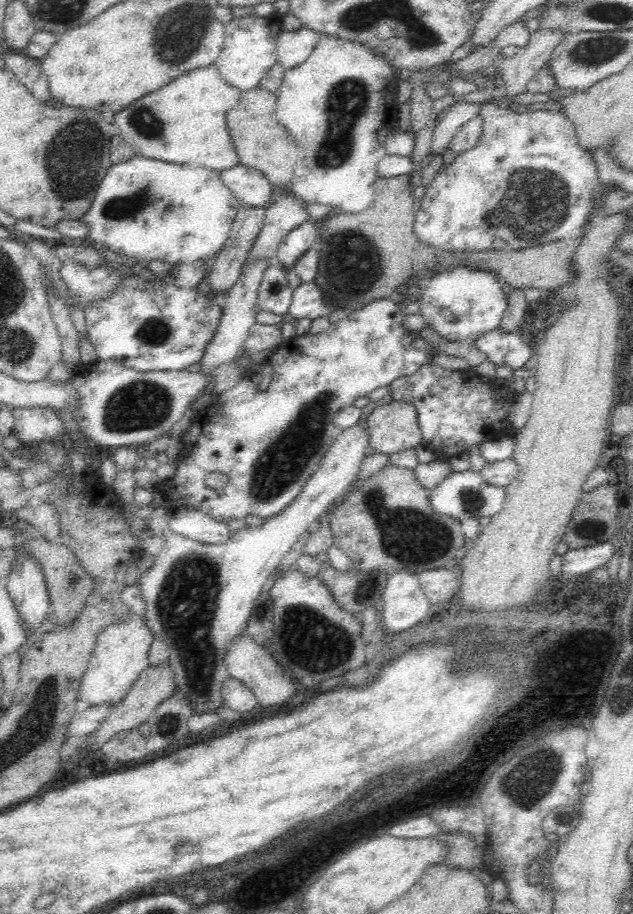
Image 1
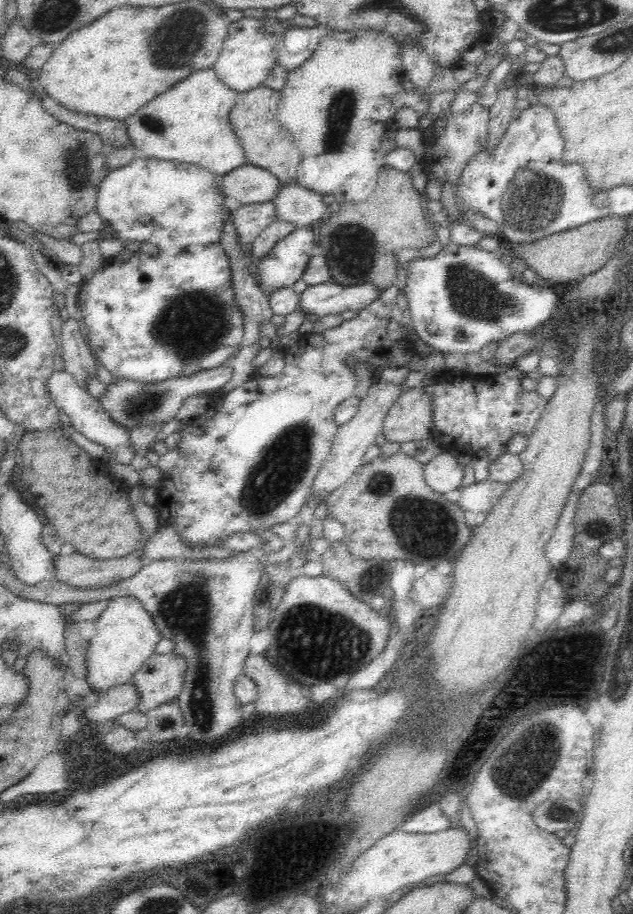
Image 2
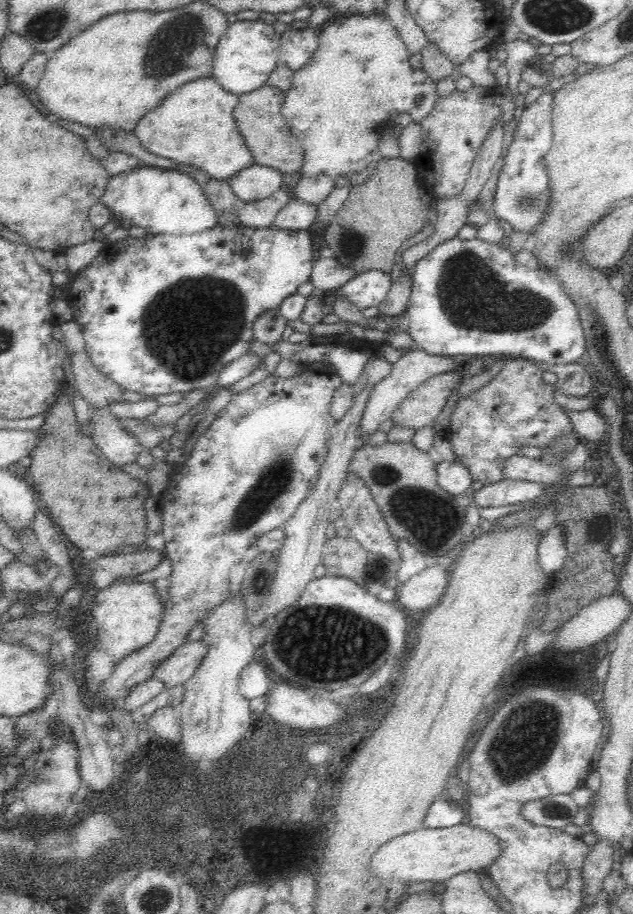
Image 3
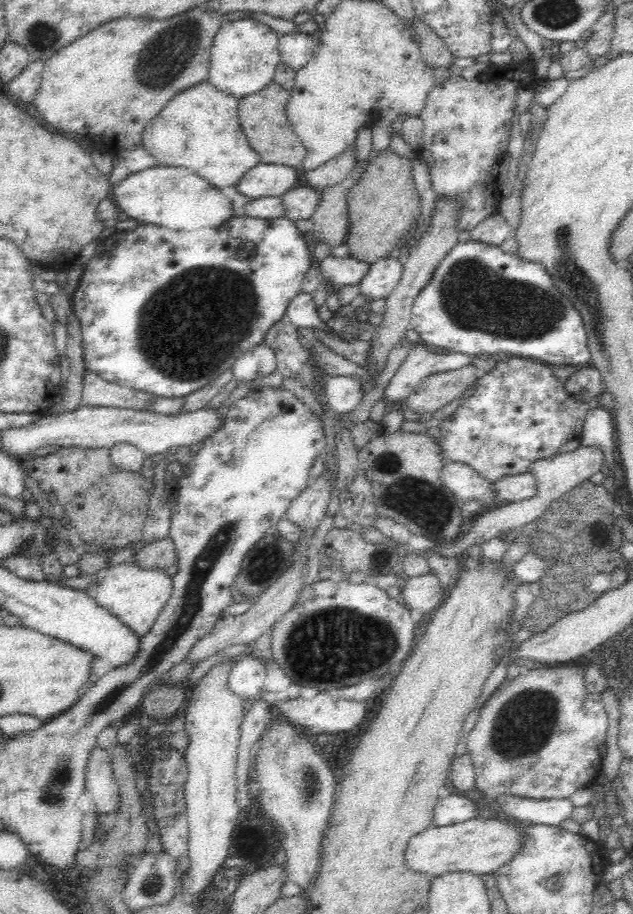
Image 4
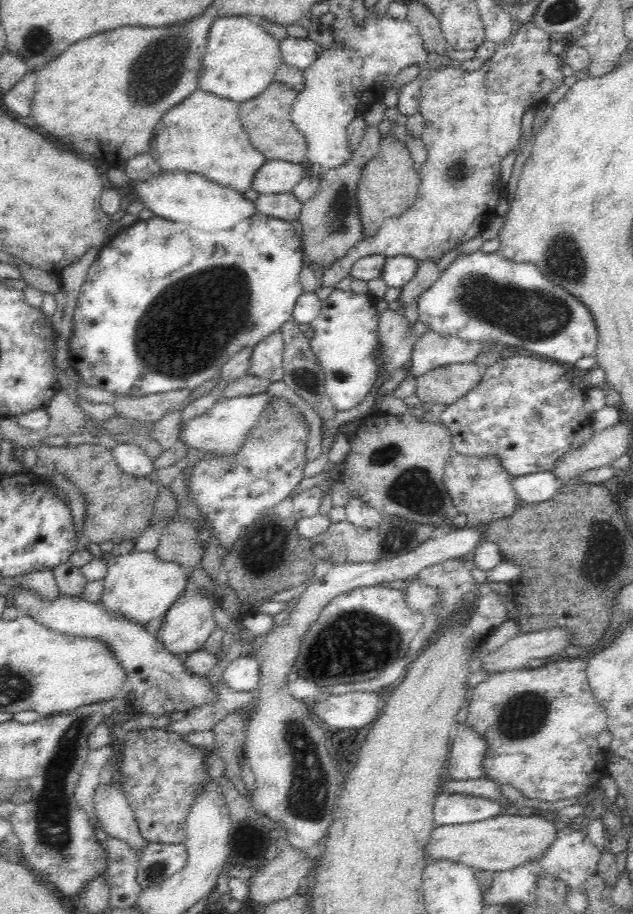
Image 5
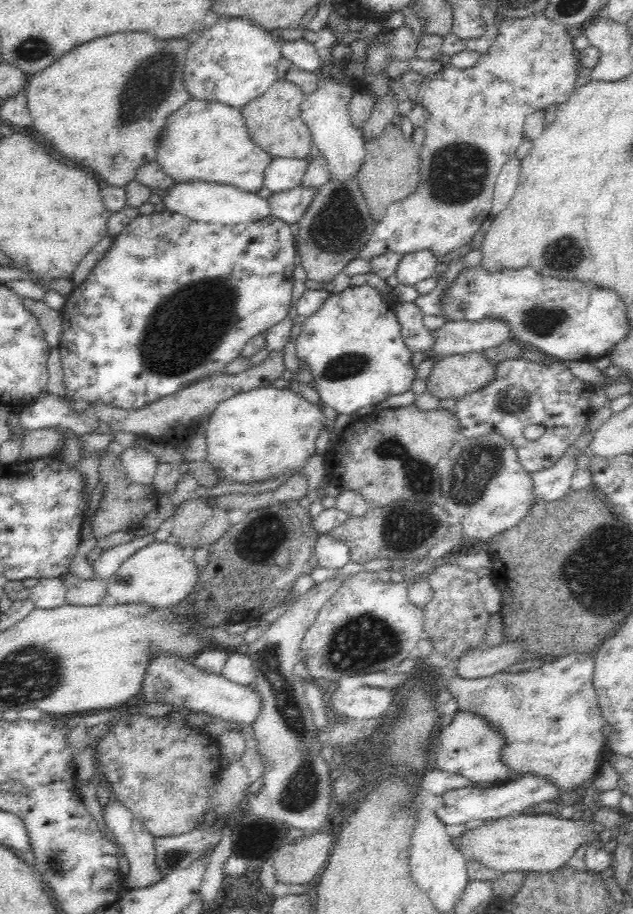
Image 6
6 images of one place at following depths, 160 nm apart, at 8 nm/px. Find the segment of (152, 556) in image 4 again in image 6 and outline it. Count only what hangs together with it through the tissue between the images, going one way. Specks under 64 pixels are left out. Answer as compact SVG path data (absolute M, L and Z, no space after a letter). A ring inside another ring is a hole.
M203 498L183 502L168 525L169 541L189 554L198 548L208 548L226 532L226 514L227 510L206 505Z

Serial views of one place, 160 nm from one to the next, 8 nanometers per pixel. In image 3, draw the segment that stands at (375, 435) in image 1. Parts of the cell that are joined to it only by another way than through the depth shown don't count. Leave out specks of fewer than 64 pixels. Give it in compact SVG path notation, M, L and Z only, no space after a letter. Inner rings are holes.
M457 371L428 378L402 400L391 416L392 423L415 431L434 424L448 396L460 386L460 380Z

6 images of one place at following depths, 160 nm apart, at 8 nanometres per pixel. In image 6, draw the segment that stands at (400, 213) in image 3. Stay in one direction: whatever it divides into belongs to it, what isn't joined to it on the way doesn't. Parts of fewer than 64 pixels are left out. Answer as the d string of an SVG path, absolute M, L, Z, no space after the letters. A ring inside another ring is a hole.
M399 124L388 125L377 141L365 142L365 156L355 180L374 222L382 220L386 209L393 202L409 197L418 188L420 164L417 148L404 138Z

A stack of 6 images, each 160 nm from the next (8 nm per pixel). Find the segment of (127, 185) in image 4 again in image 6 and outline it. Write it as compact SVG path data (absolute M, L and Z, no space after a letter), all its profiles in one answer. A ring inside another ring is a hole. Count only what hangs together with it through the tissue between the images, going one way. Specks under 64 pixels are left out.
M204 180L175 183L166 189L166 194L161 196L161 202L167 211L200 223L222 224L222 220L260 220L271 215L266 198L243 191L236 186Z

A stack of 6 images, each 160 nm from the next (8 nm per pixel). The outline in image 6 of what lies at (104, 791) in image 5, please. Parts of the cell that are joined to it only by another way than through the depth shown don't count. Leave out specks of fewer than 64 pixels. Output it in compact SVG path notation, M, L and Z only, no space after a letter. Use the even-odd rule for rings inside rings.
M118 800L106 802L106 806L102 806L102 816L108 827L110 837L116 844L120 845L130 863L127 890L144 888L144 886L150 886L150 884L162 880L164 875L158 871L157 865L154 863L155 838L144 829L142 822Z

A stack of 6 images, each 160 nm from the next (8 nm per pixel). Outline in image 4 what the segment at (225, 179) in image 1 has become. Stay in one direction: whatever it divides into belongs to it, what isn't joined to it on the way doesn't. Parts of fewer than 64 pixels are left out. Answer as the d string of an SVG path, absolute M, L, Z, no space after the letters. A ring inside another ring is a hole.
M258 163L242 175L235 188L238 193L243 194L248 199L281 197L296 184L296 180L299 178L301 178L299 170L290 168L290 166Z

